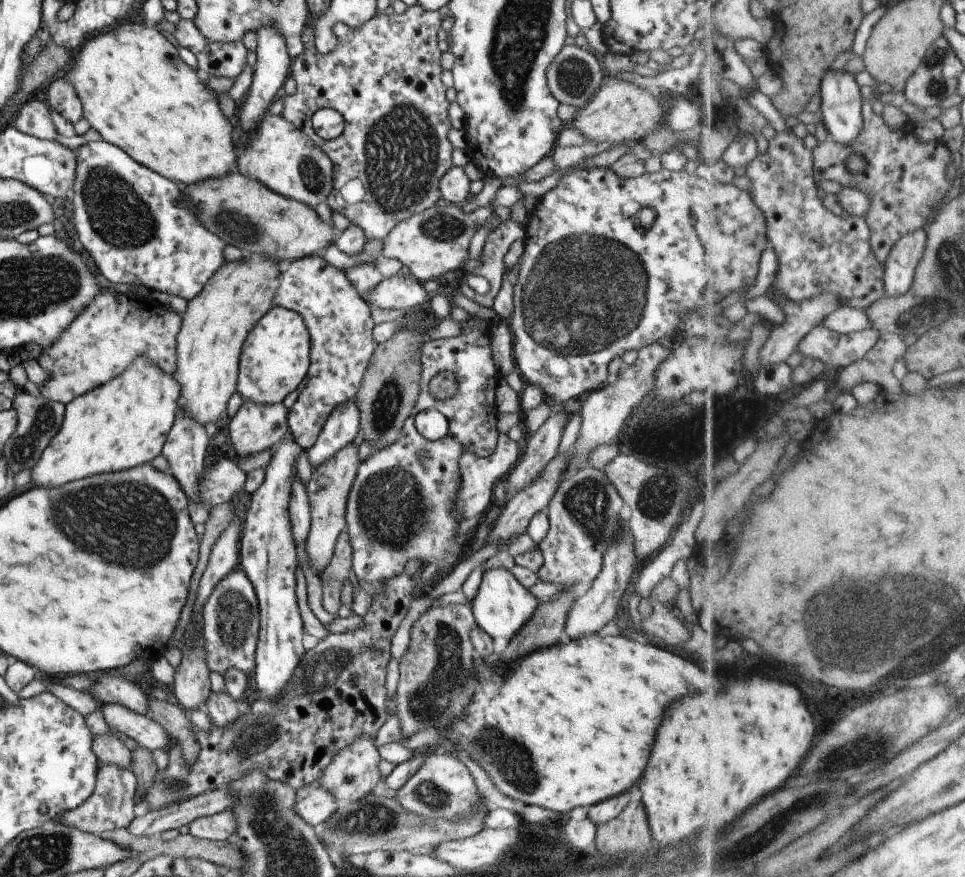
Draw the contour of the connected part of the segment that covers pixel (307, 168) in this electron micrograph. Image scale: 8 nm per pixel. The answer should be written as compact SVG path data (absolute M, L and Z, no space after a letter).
M265 112L259 126L255 128L253 138L243 140L241 137L237 146L237 170L283 198L296 200L312 208L319 202L325 202L332 190L331 170L334 164L310 138L280 114Z

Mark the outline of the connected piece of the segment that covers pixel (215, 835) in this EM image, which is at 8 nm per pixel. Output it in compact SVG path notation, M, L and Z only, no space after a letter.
M231 810L218 812L213 816L195 818L188 824L189 834L196 839L225 841L235 830L235 816Z

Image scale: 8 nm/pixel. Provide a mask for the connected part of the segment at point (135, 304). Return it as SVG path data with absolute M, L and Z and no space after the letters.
M103 290L75 320L36 358L47 378L39 384L39 395L65 405L73 398L119 376L137 356L165 374L175 372L175 336L181 315L163 307L147 306L142 299Z

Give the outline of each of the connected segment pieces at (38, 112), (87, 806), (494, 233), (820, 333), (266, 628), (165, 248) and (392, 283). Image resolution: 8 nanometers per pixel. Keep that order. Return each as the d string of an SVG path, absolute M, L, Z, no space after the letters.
M37 99L21 104L16 114L9 118L9 122L15 130L38 139L53 141L56 135L46 103Z
M99 763L96 767L94 789L89 798L71 810L65 810L59 818L53 818L51 822L71 826L71 828L77 828L81 832L90 832L96 835L103 831L126 829L134 819L135 802L133 802L133 796L135 796L135 792L135 774L130 767L119 768L113 764Z
M501 218L501 222L486 236L477 258L477 260L481 260L481 264L477 268L473 268L470 273L475 276L483 276L489 284L488 291L485 294L478 294L464 280L461 280L457 289L460 294L469 298L479 307L491 309L493 298L501 288L503 272L505 272L503 256L509 252L509 248L517 239L524 239L524 229L520 223L511 218Z
M816 326L797 346L804 357L819 358L833 368L845 368L865 355L877 344L881 333L869 327L853 334L841 334L827 326Z
M283 436L275 445L273 456L269 464L264 467L265 477L261 485L250 495L246 511L242 518L242 528L239 537L239 564L252 584L258 604L258 641L254 654L253 682L258 692L261 692L267 701L275 700L281 696L281 690L285 688L285 682L291 678L291 672L297 668L299 658L303 654L301 635L303 628L299 610L297 610L297 598L295 596L294 569L298 564L294 544L291 538L291 526L289 522L288 500L293 474L295 474L295 460L299 456L299 445L293 442L294 438Z
M101 138L85 142L74 153L75 180L69 197L71 221L77 245L86 253L93 268L109 282L139 284L146 293L156 290L185 300L191 300L199 294L205 281L213 276L217 268L223 266L223 248L226 244L211 234L203 220L199 222L189 208L179 206L180 186L146 166L137 164L121 148Z
M393 275L382 278L379 284L367 294L365 302L387 310L413 310L426 308L429 294L423 284L410 275Z

